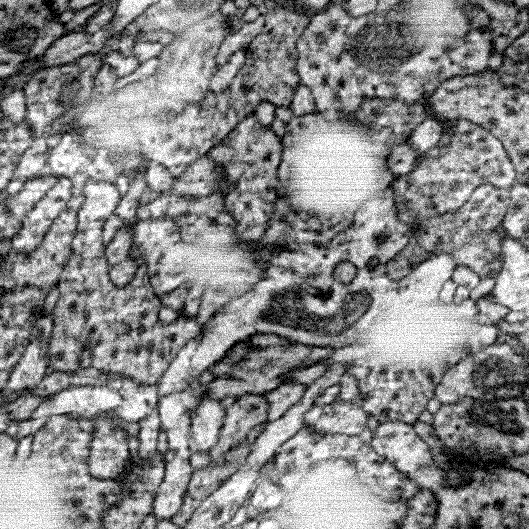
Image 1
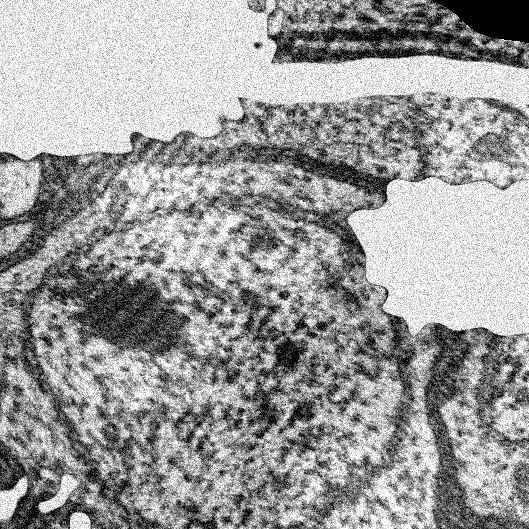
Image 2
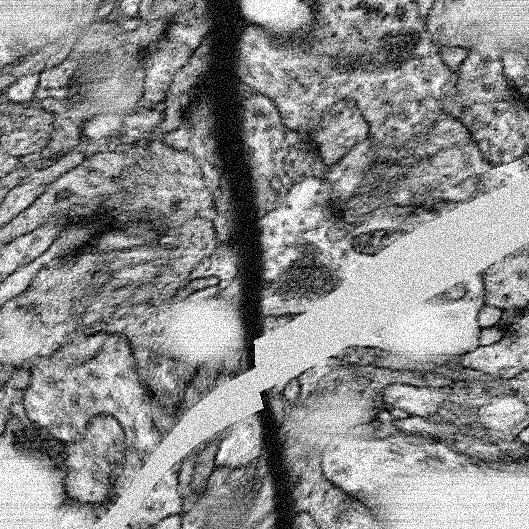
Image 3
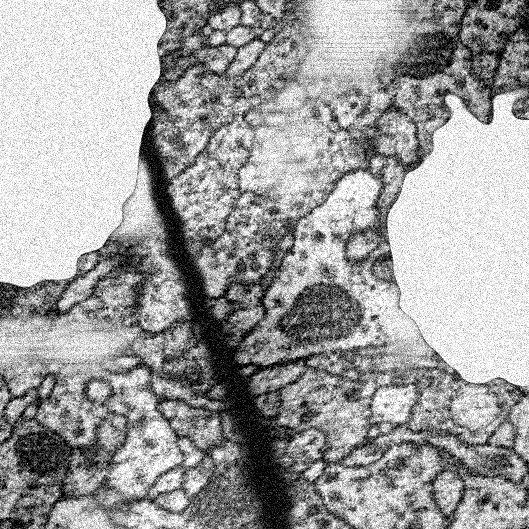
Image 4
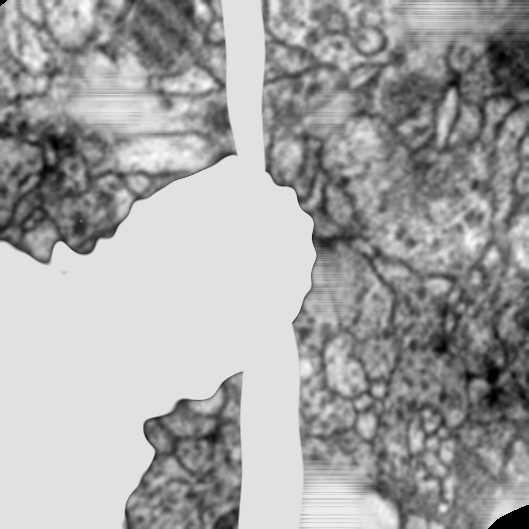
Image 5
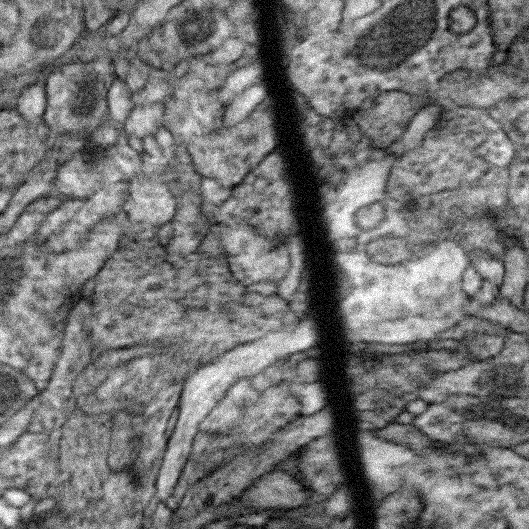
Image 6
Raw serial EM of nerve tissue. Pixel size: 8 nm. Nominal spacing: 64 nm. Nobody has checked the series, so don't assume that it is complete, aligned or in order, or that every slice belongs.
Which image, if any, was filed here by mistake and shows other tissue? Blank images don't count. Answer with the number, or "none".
2

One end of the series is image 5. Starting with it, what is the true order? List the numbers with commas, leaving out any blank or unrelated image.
5, 4, 3, 6, 1

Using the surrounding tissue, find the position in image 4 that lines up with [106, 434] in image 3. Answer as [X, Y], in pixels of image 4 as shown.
[111, 430]

